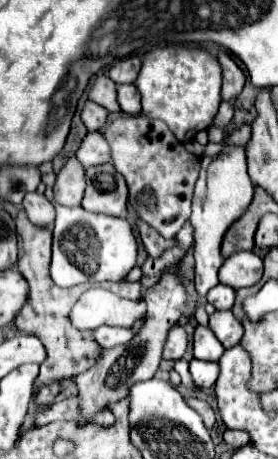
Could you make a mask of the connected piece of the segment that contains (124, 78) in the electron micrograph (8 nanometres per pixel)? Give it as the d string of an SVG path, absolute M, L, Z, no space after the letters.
M127 57L127 59L121 59L117 61L111 69L109 69L109 77L121 85L121 83L133 83L139 75L139 69L141 69L141 61L139 57Z

